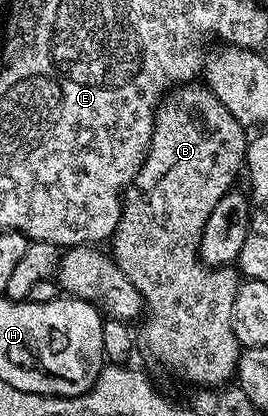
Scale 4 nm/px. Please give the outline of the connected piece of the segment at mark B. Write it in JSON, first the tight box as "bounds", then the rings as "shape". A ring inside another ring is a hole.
{"bounds":[111,82,247,386],"shape":[[[190,82],[170,91],[157,106],[149,149],[136,178],[125,189],[121,217],[111,237],[113,261],[139,290],[147,313],[140,321],[140,350],[142,348],[155,363],[162,364],[167,371],[174,372],[192,386],[228,385],[236,377],[241,357],[242,344],[233,329],[238,269],[233,266],[210,268],[199,253],[201,235],[207,218],[211,218],[211,210],[215,210],[215,202],[236,185],[233,183],[237,175],[242,175],[247,147],[245,132],[246,125],[238,122],[235,114],[231,114],[204,83]]]}

